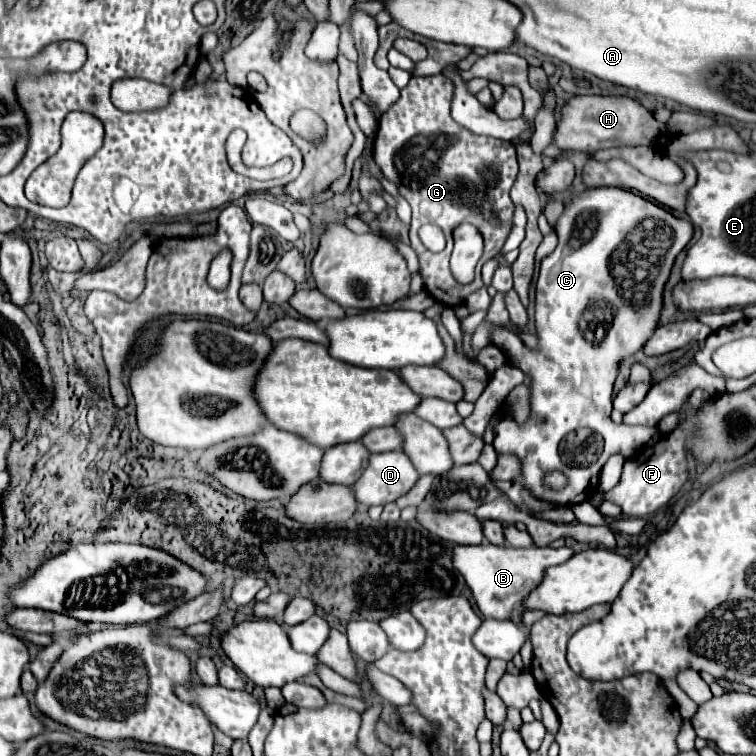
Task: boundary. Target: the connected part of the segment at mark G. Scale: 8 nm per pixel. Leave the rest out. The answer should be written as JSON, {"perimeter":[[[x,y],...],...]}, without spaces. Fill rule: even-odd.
{"perimeter":[[[413,75],[409,85],[401,89],[399,101],[381,115],[373,145],[377,167],[387,181],[395,183],[399,195],[407,199],[413,209],[409,237],[411,247],[419,257],[425,289],[445,307],[461,305],[469,293],[483,285],[481,265],[499,253],[511,229],[513,201],[509,191],[519,173],[515,145],[495,137],[473,137],[467,129],[459,127],[449,115],[451,97],[453,83],[445,75]],[[425,223],[435,223],[443,229],[447,247],[441,253],[427,251],[417,237],[419,227]],[[461,223],[475,225],[485,241],[485,253],[477,265],[477,277],[469,285],[461,285],[449,271],[453,229]]]}

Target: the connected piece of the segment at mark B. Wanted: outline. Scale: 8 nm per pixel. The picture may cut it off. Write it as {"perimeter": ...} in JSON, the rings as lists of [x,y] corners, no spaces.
{"perimeter":[[[487,543],[487,545],[459,545],[453,549],[453,565],[455,565],[455,569],[459,569],[459,573],[465,577],[465,583],[473,591],[479,611],[487,619],[505,621],[511,617],[513,609],[517,605],[521,605],[533,589],[537,589],[537,585],[545,577],[545,569],[569,561],[573,557],[573,553],[575,551],[571,547],[515,549],[515,547],[495,547],[491,543]]]}

